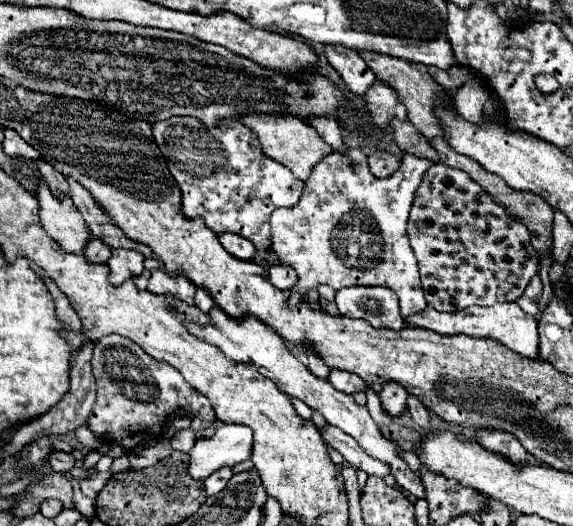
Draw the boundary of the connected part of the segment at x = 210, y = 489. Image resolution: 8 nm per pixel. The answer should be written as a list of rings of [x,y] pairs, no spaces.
[[[223,467],[221,471],[215,471],[213,475],[209,475],[205,479],[205,493],[207,495],[217,495],[227,485],[227,481],[231,477],[233,477],[233,469],[231,467]]]

